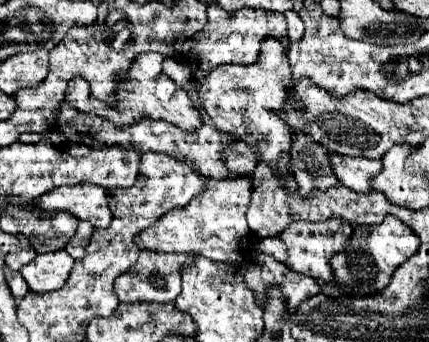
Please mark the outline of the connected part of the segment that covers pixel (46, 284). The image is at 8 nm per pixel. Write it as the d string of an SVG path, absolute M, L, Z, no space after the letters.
M58 249L52 253L38 255L34 261L24 265L20 273L32 291L46 293L46 291L60 289L66 283L72 265L74 259L66 253L66 249Z

